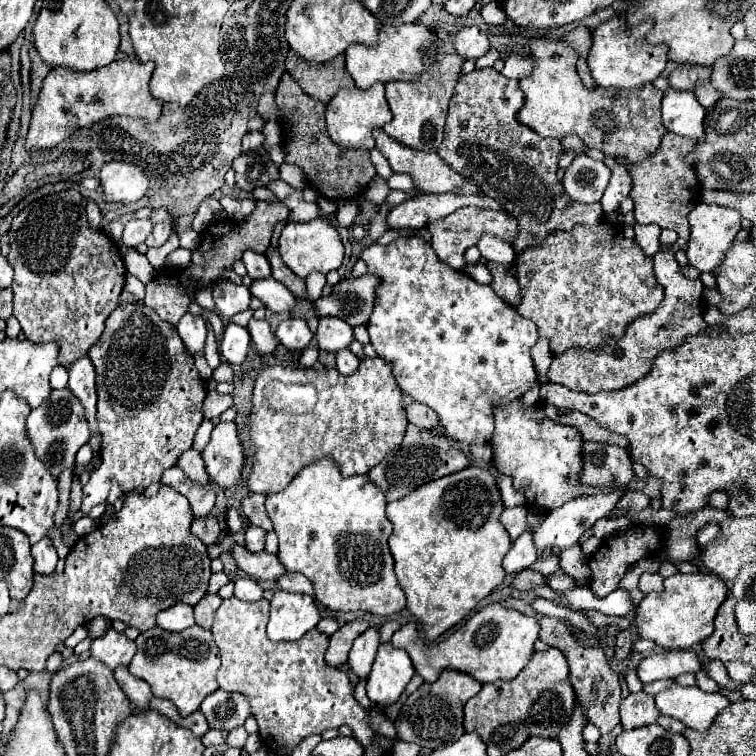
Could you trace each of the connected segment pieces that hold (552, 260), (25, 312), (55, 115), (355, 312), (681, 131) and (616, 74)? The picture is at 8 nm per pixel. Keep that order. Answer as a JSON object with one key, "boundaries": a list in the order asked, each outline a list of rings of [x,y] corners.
{"boundaries":[[[[607,220],[595,226],[575,226],[571,232],[551,232],[541,246],[525,248],[515,268],[521,288],[521,304],[515,310],[537,324],[539,336],[549,340],[553,356],[575,348],[593,350],[613,346],[637,316],[651,314],[663,298],[663,286],[653,272],[653,258],[645,256],[635,240],[625,238],[619,224]]],[[[73,188],[49,194],[25,206],[11,224],[11,252],[7,256],[15,270],[13,276],[13,316],[19,320],[25,338],[31,342],[57,342],[59,364],[69,366],[77,358],[85,356],[87,350],[103,334],[107,316],[117,308],[119,294],[125,284],[125,264],[121,260],[117,244],[99,228],[91,228],[85,214],[87,200]]],[[[137,58],[113,60],[105,68],[95,68],[91,72],[77,72],[69,68],[53,68],[43,80],[43,88],[33,108],[31,128],[27,134],[25,148],[53,148],[65,136],[71,136],[77,128],[85,128],[113,114],[125,114],[133,118],[143,118],[157,122],[161,116],[161,100],[155,100],[149,92],[149,80],[153,74],[153,62],[139,62]]],[[[377,276],[345,278],[333,286],[331,296],[321,296],[313,304],[317,316],[337,316],[349,326],[367,324],[375,300]]],[[[673,88],[665,90],[661,118],[669,132],[691,138],[693,142],[701,142],[705,138],[705,108],[697,102],[693,92]]],[[[617,16],[609,18],[601,26],[591,32],[591,50],[587,64],[591,68],[591,76],[601,90],[639,90],[647,82],[653,82],[667,64],[667,44],[653,46],[647,42],[647,32],[653,28],[653,20],[647,18],[637,26],[623,26]]]]}

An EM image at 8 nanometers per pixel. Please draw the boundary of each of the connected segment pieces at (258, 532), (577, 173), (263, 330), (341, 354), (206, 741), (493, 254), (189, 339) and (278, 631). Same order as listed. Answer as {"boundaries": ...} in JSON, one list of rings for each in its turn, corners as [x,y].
{"boundaries":[[[[249,524],[245,530],[245,548],[251,552],[263,552],[265,548],[265,530]]],[[[585,154],[572,161],[562,180],[571,200],[593,204],[599,202],[611,178],[611,170],[601,160],[593,160]]],[[[251,318],[247,324],[247,330],[249,330],[249,334],[251,334],[251,338],[253,338],[253,342],[261,354],[271,354],[277,348],[279,342],[277,342],[275,334],[271,332],[267,320]]],[[[341,348],[337,354],[335,354],[335,358],[337,358],[337,370],[345,376],[349,376],[351,372],[355,372],[357,370],[357,366],[359,366],[359,358],[349,350],[349,348]]],[[[209,728],[209,730],[203,734],[201,742],[203,742],[203,746],[223,744],[223,742],[225,742],[225,738],[227,738],[227,732],[223,732],[223,730],[215,730],[215,728]]],[[[485,236],[481,244],[477,244],[483,258],[497,262],[497,264],[511,264],[515,260],[515,250],[511,244],[505,244],[503,240],[493,240],[493,236]]],[[[185,312],[181,316],[181,320],[177,322],[177,332],[179,332],[181,340],[185,342],[185,346],[189,348],[191,354],[197,354],[197,350],[201,350],[205,346],[207,326],[205,326],[203,316],[195,316],[195,314]]],[[[275,592],[271,600],[271,618],[267,624],[267,636],[279,640],[299,640],[305,632],[317,626],[321,620],[319,608],[313,596]]]]}

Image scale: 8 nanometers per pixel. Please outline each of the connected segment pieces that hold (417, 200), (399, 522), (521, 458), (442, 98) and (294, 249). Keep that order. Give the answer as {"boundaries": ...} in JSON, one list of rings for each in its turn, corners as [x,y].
{"boundaries":[[[[423,192],[423,196],[413,196],[405,200],[403,204],[395,206],[389,216],[387,224],[389,228],[397,230],[401,226],[409,228],[425,228],[431,220],[439,220],[443,216],[449,216],[461,206],[483,206],[483,208],[501,208],[499,202],[487,198],[487,196],[459,196],[459,194],[429,194]]],[[[467,466],[455,474],[427,482],[413,494],[387,504],[387,516],[393,522],[389,542],[395,558],[395,574],[407,596],[407,608],[423,624],[427,640],[435,640],[459,624],[475,608],[475,604],[487,598],[505,578],[501,560],[511,548],[511,540],[499,520],[503,502],[495,482],[493,472],[479,466]]],[[[521,400],[513,402],[511,406],[505,408],[495,408],[495,422],[497,430],[491,436],[491,446],[493,446],[493,462],[495,468],[501,474],[507,474],[513,478],[513,486],[525,496],[525,502],[531,508],[541,508],[541,510],[555,510],[563,506],[565,502],[577,498],[577,496],[587,496],[587,494],[609,494],[611,488],[593,488],[587,484],[581,484],[581,470],[583,470],[583,436],[577,428],[565,426],[565,424],[555,424],[549,420],[541,406],[533,406],[529,410],[521,410]]],[[[445,38],[439,40],[441,54],[437,56],[437,62],[431,64],[425,74],[421,74],[413,82],[389,82],[385,84],[387,90],[387,102],[393,112],[393,120],[383,128],[393,140],[421,150],[421,152],[437,152],[443,140],[443,128],[445,128],[445,116],[447,116],[447,104],[451,100],[451,92],[455,88],[455,80],[461,74],[461,56],[457,56],[451,42]]],[[[317,218],[311,222],[287,222],[279,238],[279,252],[281,252],[283,262],[301,278],[305,278],[313,270],[323,272],[323,274],[337,270],[345,256],[337,230],[325,218]]]]}

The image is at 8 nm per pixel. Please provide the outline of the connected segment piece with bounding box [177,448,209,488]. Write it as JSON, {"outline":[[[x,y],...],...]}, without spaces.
{"outline":[[[187,450],[179,456],[177,460],[177,466],[185,472],[185,476],[201,486],[209,486],[209,476],[207,476],[207,470],[205,470],[205,462],[201,458],[201,454],[197,450]]]}

